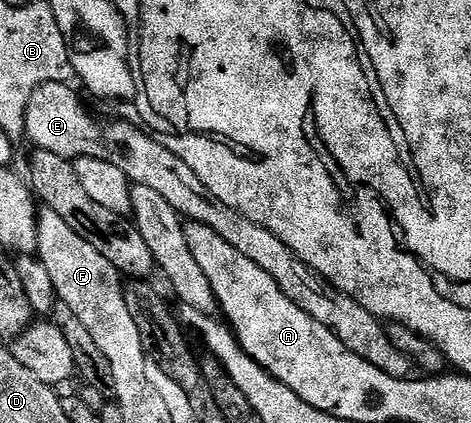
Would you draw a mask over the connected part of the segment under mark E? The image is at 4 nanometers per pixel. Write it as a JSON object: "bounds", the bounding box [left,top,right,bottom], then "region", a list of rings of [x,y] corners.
{"bounds":[24,83,413,379],"region":[[[47,83],[40,87],[24,118],[26,135],[32,138],[33,148],[58,153],[58,157],[69,161],[98,159],[118,165],[118,169],[122,169],[122,173],[126,173],[133,184],[162,193],[162,197],[166,197],[166,201],[170,201],[172,208],[185,220],[214,229],[222,238],[230,241],[234,249],[250,257],[254,265],[266,269],[266,273],[274,277],[282,293],[286,293],[294,305],[314,317],[314,321],[329,327],[348,348],[358,353],[358,357],[370,361],[382,369],[382,373],[390,373],[390,377],[406,379],[413,374],[413,359],[402,353],[394,341],[390,341],[381,320],[369,313],[354,297],[342,293],[331,281],[310,269],[310,265],[300,260],[277,235],[270,233],[270,229],[250,221],[250,217],[238,213],[238,209],[230,209],[230,205],[220,201],[202,183],[202,177],[198,177],[198,173],[194,173],[186,161],[182,161],[155,134],[132,123],[103,123],[95,119],[88,112],[87,105],[80,100],[79,93],[68,83]]]}

